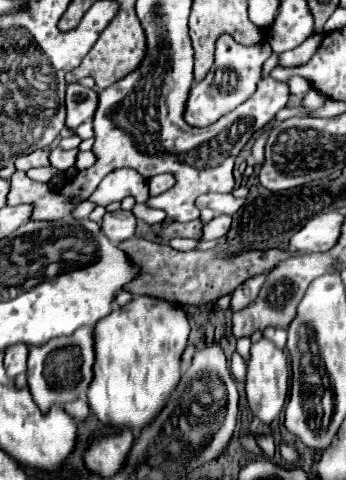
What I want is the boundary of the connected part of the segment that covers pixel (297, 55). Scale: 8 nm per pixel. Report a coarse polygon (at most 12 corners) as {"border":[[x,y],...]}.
{"border":[[312,35],[298,47],[283,52],[278,65],[307,63],[324,38]]}

